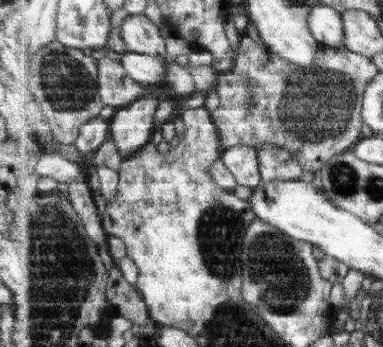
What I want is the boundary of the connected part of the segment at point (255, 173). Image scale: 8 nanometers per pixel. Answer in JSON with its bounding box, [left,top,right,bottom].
[223,146,266,188]

